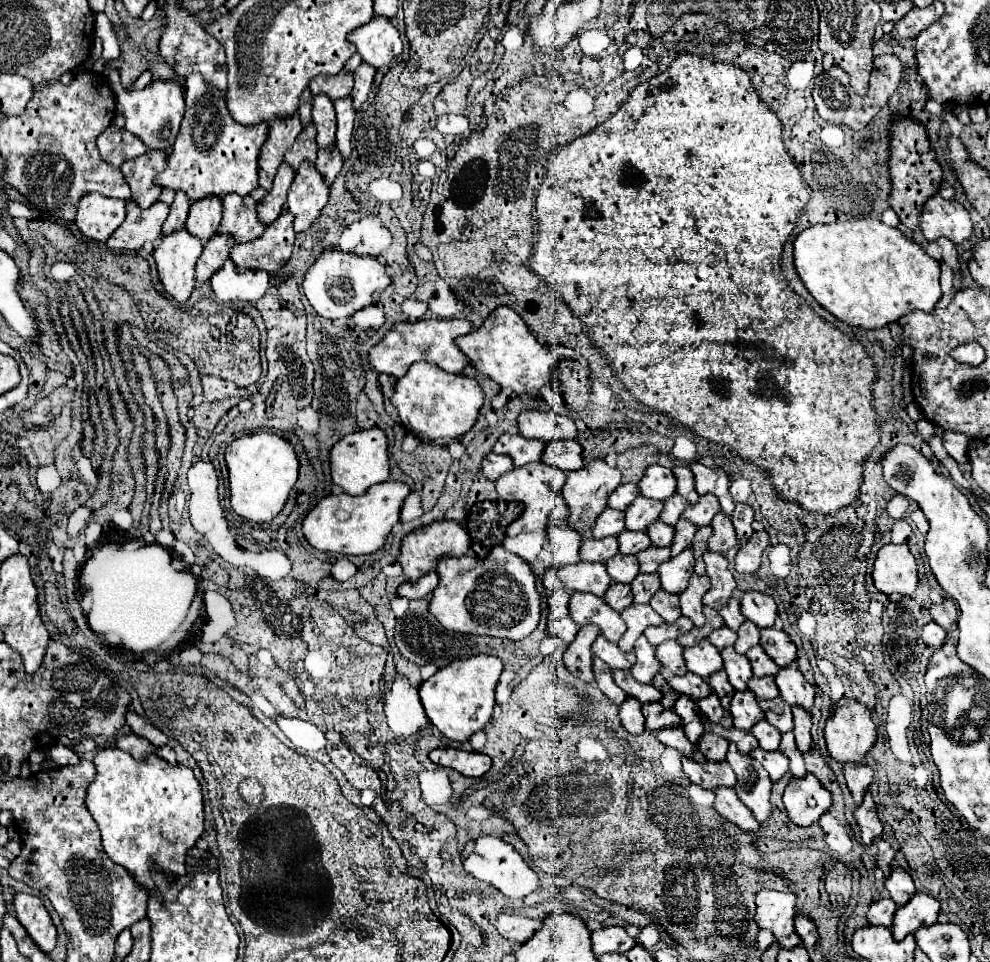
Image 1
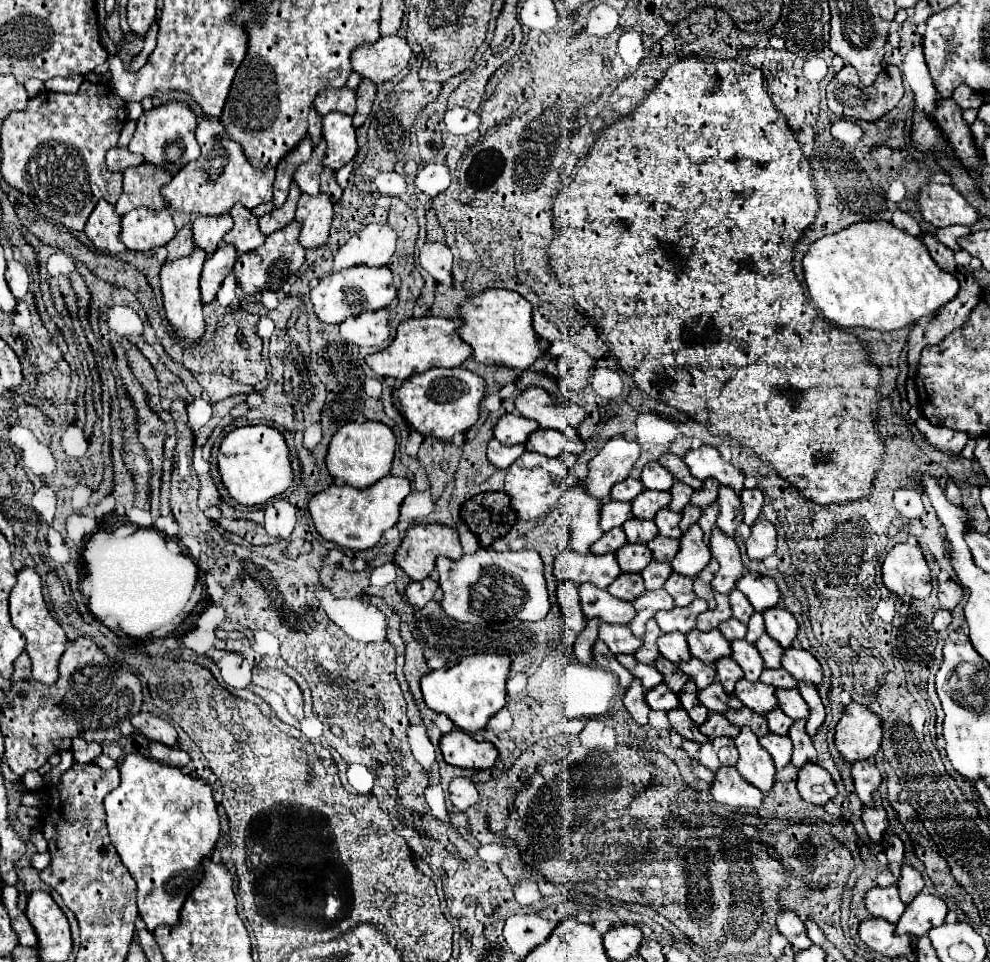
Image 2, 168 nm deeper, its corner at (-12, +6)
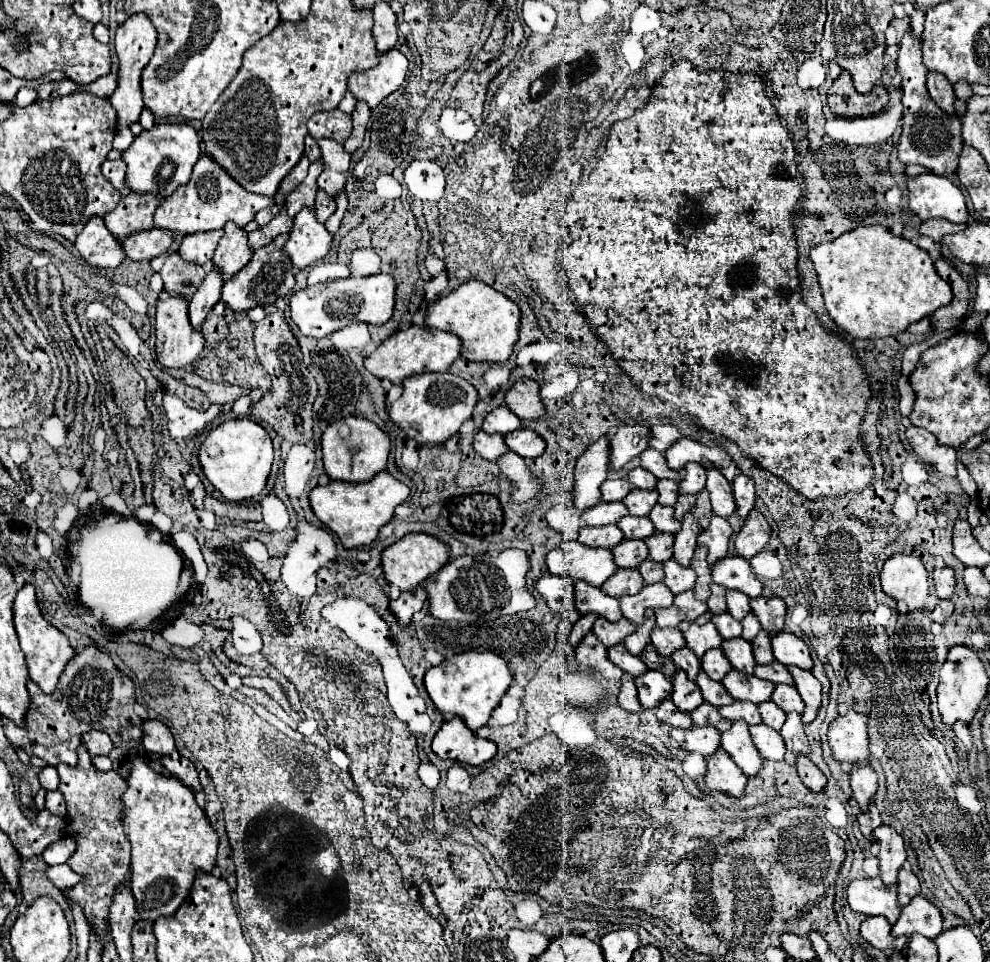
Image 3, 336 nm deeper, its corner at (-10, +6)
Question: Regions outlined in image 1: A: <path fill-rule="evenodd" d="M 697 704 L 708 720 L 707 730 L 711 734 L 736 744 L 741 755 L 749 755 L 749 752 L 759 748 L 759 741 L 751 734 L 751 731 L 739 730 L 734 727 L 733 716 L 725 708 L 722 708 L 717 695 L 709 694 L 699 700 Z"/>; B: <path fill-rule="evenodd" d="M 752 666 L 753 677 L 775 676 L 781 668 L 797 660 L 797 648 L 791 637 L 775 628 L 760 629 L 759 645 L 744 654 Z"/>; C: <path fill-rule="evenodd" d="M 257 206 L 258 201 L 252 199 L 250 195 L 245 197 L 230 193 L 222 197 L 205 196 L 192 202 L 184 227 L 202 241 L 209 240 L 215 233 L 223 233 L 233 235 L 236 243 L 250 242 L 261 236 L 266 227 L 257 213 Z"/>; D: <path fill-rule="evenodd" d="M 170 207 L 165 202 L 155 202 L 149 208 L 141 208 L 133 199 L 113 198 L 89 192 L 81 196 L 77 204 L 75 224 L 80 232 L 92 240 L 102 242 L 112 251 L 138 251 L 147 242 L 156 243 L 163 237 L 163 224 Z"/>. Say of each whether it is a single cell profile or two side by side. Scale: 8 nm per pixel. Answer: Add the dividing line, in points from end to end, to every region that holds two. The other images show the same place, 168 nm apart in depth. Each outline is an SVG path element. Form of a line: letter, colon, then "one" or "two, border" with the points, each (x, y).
A: two, border (708, 723), (715, 722), (723, 727), (734, 727)
B: two, border (760, 644), (760, 647), (780, 668)
C: two, border (222, 197), (221, 219), (218, 224), (218, 232)
D: two, border (126, 201), (124, 220), (108, 236), (105, 243)

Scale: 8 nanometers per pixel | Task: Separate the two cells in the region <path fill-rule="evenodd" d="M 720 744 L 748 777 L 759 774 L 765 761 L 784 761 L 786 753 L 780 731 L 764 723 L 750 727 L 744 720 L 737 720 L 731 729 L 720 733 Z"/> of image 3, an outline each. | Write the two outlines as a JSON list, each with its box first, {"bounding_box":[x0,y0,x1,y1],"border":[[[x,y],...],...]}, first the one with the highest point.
[{"bounding_box":[720,720,766,777],"border":[[[737,720],[731,729],[720,733],[720,744],[743,774],[752,777],[760,773],[766,760],[752,742],[749,728],[744,720]]]},{"bounding_box":[749,723,786,761],"border":[[[764,723],[751,726],[749,731],[761,757],[766,761],[784,761],[786,747],[780,731],[773,730]]]}]

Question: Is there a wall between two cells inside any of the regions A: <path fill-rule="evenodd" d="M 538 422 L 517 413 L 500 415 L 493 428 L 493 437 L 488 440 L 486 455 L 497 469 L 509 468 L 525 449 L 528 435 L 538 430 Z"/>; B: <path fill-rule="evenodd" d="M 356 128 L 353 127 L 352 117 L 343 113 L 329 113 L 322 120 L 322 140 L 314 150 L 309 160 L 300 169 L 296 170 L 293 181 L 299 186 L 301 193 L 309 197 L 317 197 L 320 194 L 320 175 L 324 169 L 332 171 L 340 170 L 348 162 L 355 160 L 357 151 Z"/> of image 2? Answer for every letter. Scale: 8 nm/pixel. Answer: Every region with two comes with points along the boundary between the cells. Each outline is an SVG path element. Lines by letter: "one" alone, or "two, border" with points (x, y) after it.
A: two, border (493, 437), (505, 444), (523, 444)
B: two, border (322, 139), (325, 143), (322, 158), (324, 168)

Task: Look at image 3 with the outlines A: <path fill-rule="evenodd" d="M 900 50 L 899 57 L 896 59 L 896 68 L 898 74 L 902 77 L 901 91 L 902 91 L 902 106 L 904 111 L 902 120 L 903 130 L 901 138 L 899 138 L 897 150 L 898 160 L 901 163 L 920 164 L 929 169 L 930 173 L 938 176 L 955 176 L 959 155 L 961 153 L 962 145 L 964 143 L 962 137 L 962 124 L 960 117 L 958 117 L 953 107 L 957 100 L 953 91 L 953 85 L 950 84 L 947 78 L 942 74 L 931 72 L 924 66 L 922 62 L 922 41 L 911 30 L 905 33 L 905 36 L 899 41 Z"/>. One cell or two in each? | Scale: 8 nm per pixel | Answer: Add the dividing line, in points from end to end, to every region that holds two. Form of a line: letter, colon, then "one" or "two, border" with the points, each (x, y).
A: two, border (930, 71), (926, 74), (925, 78), (926, 90), (930, 97), (944, 111), (957, 117)

